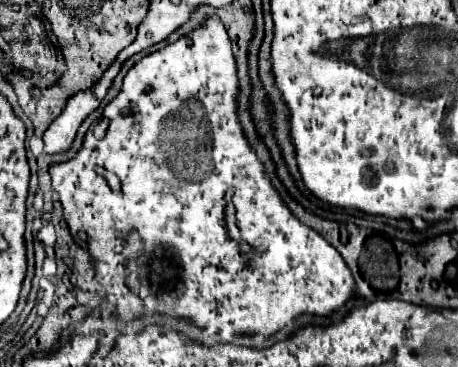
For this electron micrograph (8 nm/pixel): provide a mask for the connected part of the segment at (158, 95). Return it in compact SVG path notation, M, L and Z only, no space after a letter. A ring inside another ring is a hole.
M208 18L200 28L196 28L192 34L180 38L174 44L168 44L166 48L144 56L140 62L136 62L126 78L124 78L124 86L120 90L120 94L106 106L104 116L108 120L108 134L106 138L97 139L92 131L86 133L84 146L80 148L80 152L76 154L76 158L72 162L64 162L64 164L53 164L49 168L52 179L52 188L58 192L60 196L60 204L64 208L64 220L72 232L72 236L76 238L76 242L88 246L92 258L96 260L96 272L98 272L98 282L102 286L108 286L108 306L116 306L116 312L120 314L120 318L124 322L132 322L140 312L146 310L166 310L168 318L178 318L178 316L186 316L192 322L196 322L200 328L208 328L208 332L214 332L220 336L220 342L230 342L234 334L264 334L264 336L272 336L278 330L286 330L292 326L292 318L296 318L298 314L310 312L310 314L318 314L318 316L326 316L330 314L334 308L342 306L354 292L354 278L348 270L348 266L344 264L342 256L336 252L336 248L332 248L314 228L302 224L286 206L286 202L280 198L278 190L272 186L270 178L264 172L264 164L258 160L252 144L248 142L240 120L238 120L238 94L240 94L240 84L238 84L238 70L236 70L236 60L232 54L232 46L230 46L230 38L222 26L220 20ZM96 168L104 168L112 174L118 176L120 180L120 190L112 190L108 180L96 172ZM192 170L204 170L200 176L208 176L200 182L194 182L198 178L196 172ZM234 188L234 206L236 206L236 218L238 218L238 228L242 232L242 238L258 248L258 246L268 246L268 250L262 253L255 253L250 258L240 253L239 244L228 236L226 230L226 190ZM138 232L140 238L148 244L148 258L142 260L142 276L140 280L136 280L136 290L130 286L128 276L128 258L122 258L122 250L126 246L124 236Z

